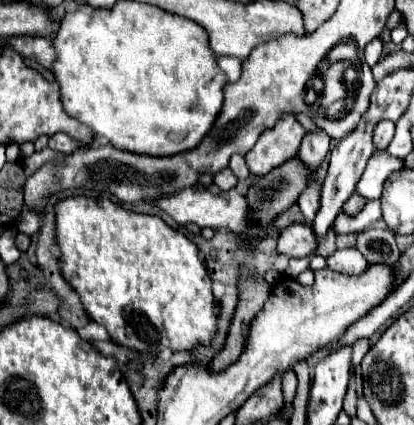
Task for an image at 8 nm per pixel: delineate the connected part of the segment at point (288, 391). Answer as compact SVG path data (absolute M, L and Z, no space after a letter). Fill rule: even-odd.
M293 369L282 376L282 391L285 403L292 403L297 387L297 376Z

